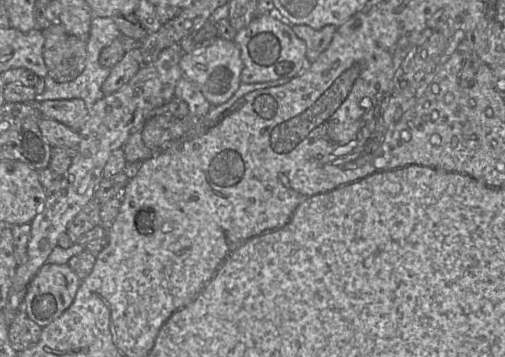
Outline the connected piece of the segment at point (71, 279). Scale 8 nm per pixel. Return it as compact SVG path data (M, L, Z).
M45 263L26 288L23 310L43 328L70 307L80 284L68 264Z

